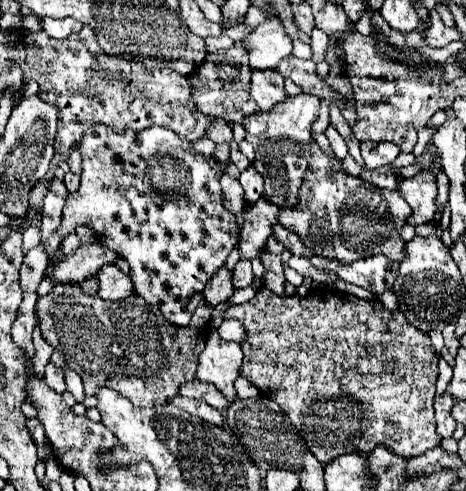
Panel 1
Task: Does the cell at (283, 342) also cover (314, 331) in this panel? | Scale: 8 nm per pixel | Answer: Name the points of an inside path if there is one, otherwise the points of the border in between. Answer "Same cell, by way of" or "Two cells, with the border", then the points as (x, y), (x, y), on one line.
Same cell, by way of (282, 341)

